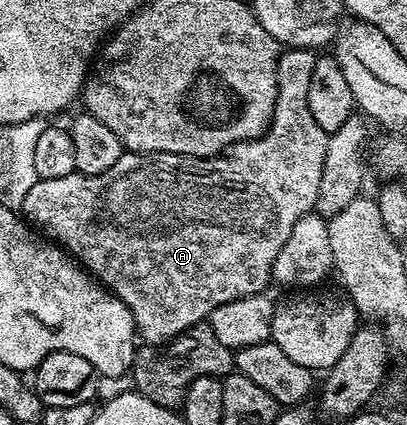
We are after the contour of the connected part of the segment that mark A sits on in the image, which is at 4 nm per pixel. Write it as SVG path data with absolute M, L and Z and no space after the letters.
M286 49L277 61L277 99L273 109L273 118L264 134L252 138L250 142L236 142L228 150L211 158L187 158L180 154L134 154L122 153L111 168L102 174L72 173L62 178L38 178L37 183L27 192L20 213L50 242L68 252L96 281L100 282L110 294L114 294L131 312L137 325L137 333L149 344L165 344L192 326L204 323L209 313L219 304L239 300L243 296L262 293L265 285L270 285L273 277L275 258L287 244L291 228L299 224L304 214L314 213L319 196L319 180L323 180L323 159L327 156L329 134L311 116L311 104L307 104L307 91L311 89L311 72L315 72L318 55L312 49Z

